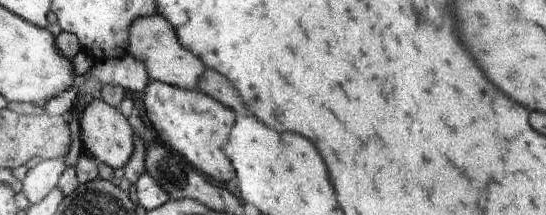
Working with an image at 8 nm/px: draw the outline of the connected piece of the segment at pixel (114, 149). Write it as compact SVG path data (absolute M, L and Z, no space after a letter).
M94 98L91 103L85 106L79 120L79 132L81 144L84 144L84 148L94 158L98 158L100 162L104 162L110 168L114 170L116 168L122 168L130 160L130 156L132 156L134 150L134 130L124 115L120 113L119 109L115 109L113 106L106 104L106 101Z

